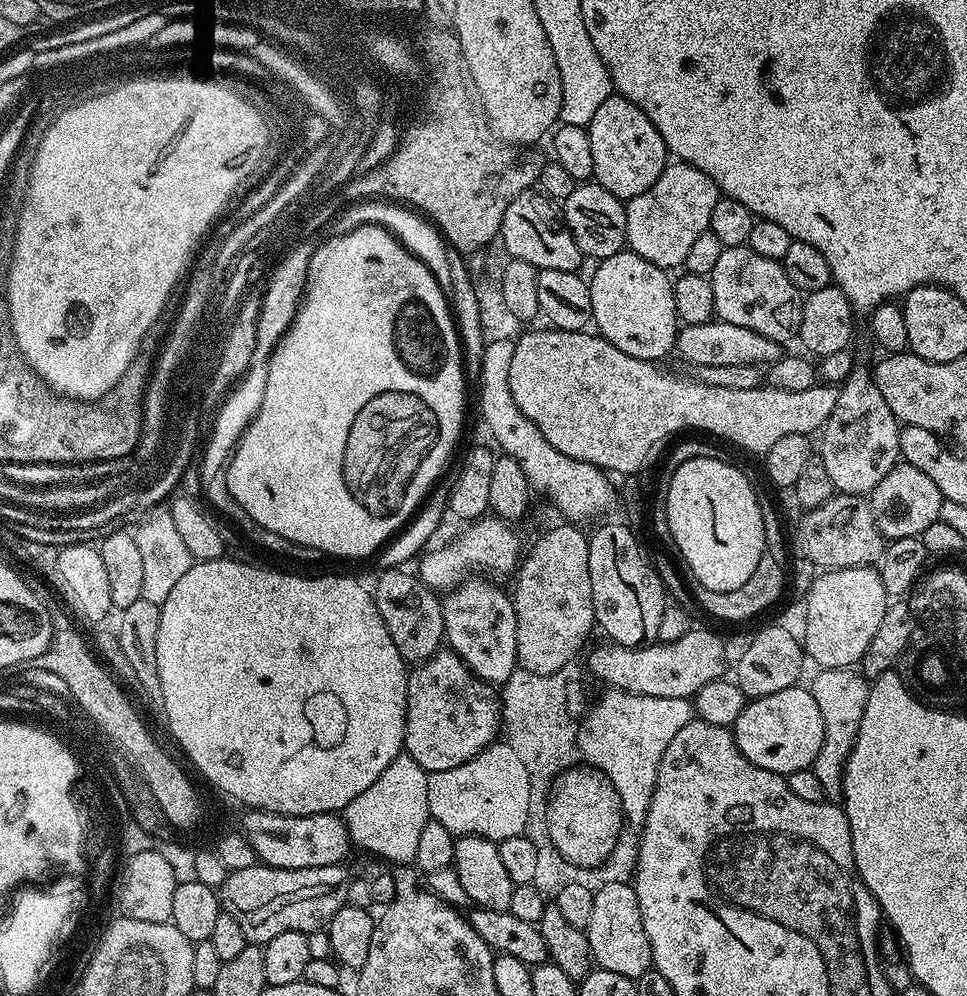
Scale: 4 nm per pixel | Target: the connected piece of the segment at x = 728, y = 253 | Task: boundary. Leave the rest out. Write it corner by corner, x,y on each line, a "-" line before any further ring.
747,246
724,248
710,279
714,290
715,319
730,322
730,326
746,326
746,330
754,330
754,334
781,342
787,342
799,333
804,296
794,282
786,278
781,261
762,258
762,254
754,254
754,250

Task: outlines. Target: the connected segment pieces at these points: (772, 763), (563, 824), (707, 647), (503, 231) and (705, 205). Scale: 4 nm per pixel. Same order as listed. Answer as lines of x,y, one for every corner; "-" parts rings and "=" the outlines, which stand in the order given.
807,687
778,690
778,694
757,696
745,703
736,719
734,735
738,750
750,763
786,778
798,770
811,768
818,758
824,741
822,713
=
575,766
561,773
556,793
550,796
550,815
544,822
546,836
556,836
560,852
576,864
596,864
608,856
612,840
616,840
616,828
620,828
620,795
618,790
585,767
=
694,626
678,642
645,644
642,648
627,648
621,644
603,642
592,653
589,651
588,668
592,676
609,689
633,692
639,696
654,698
695,698
698,690
708,682
714,682
725,675
724,663
728,652
724,640
708,628
=
529,190
518,194
500,223
499,243
504,243
507,255
514,260
530,262
537,270
570,270
580,272
582,253
574,242
570,230
564,225
561,209
539,190
=
669,162
650,190
627,201
627,247
654,262
654,266
665,270
679,269
698,234
711,229
714,206
720,199
720,187
702,170
692,164

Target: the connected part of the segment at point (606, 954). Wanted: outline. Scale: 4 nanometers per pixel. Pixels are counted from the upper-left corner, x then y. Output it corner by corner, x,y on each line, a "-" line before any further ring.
606,882
594,891
594,911
587,926
592,959
597,965
614,974
622,974
635,980
653,967
652,947
646,938
646,926
642,926
642,910
638,906
638,894
628,882

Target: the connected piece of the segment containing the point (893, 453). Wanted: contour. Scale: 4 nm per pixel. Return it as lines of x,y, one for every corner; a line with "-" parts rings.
860,366
839,385
834,410
822,429
824,449
819,449
818,459
826,466
830,482
837,493
845,496
867,497
901,459
901,423
886,406
882,390
878,390
873,373

